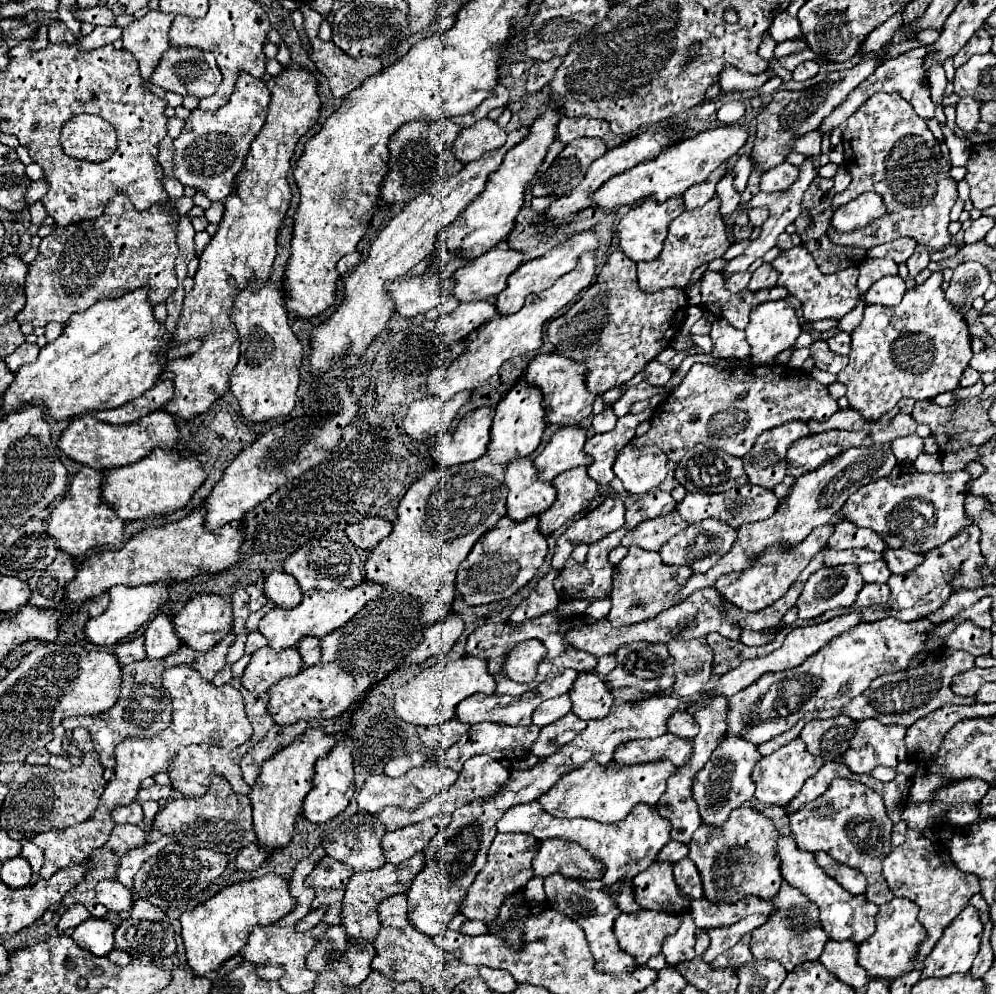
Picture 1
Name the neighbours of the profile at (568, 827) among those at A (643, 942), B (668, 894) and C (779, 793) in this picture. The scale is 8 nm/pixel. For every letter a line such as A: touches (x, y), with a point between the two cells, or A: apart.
A: touches (632, 912)
B: touches (634, 889)
C: apart

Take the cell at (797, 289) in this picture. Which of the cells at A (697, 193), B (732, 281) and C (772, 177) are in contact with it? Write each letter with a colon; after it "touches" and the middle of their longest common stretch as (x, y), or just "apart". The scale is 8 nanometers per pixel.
A: apart
B: apart
C: apart

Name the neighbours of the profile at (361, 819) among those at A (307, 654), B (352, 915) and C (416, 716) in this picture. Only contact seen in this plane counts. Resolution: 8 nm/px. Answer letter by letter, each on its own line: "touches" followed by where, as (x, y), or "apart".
A: apart
B: touches (370, 870)
C: apart

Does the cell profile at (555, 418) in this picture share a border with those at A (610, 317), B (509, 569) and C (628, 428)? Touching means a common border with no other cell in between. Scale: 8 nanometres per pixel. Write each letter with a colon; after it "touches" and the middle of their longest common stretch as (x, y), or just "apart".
A: touches (583, 374)
B: apart
C: apart

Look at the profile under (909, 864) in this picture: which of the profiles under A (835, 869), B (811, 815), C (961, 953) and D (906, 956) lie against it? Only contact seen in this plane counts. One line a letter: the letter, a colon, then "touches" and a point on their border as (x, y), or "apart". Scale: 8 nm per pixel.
A: apart
B: touches (884, 877)
C: touches (953, 918)
D: touches (917, 912)

